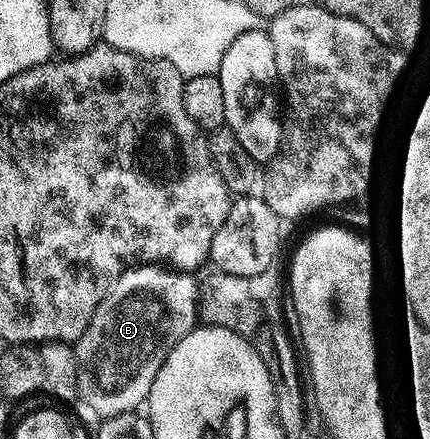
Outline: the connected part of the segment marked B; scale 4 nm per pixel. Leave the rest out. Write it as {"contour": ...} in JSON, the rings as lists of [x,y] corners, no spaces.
{"contour":[[[140,265],[131,267],[105,293],[97,305],[85,333],[75,340],[77,357],[77,385],[79,399],[87,402],[99,417],[120,415],[142,408],[147,402],[153,381],[165,365],[165,357],[193,328],[197,326],[199,283],[194,274],[177,271],[166,265]]]}

